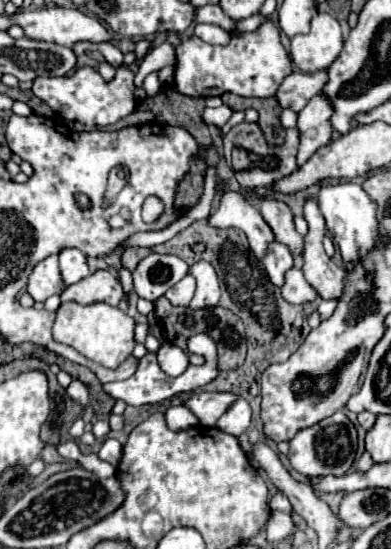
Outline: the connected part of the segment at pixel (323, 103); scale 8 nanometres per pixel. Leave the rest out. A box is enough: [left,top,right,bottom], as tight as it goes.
[296,93,334,165]

